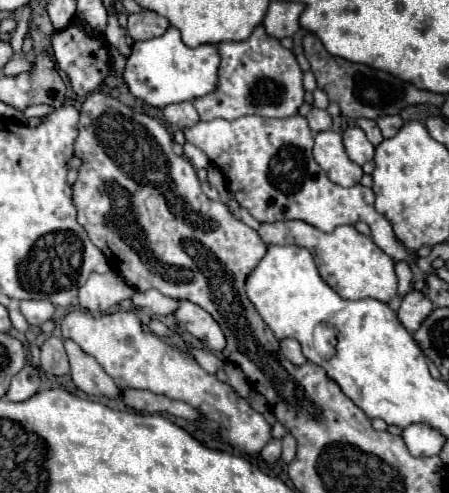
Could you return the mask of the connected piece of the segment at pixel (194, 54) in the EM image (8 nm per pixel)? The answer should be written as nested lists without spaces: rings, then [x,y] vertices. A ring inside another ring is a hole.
[[[169,26],[169,30],[163,36],[133,44],[133,52],[127,60],[123,78],[135,98],[141,98],[151,106],[165,108],[169,104],[201,98],[211,90],[215,90],[219,62],[221,56],[217,46],[205,44],[205,46],[189,48],[183,44],[181,32]]]

